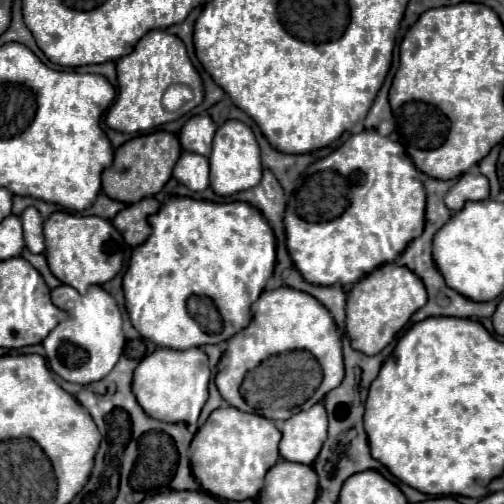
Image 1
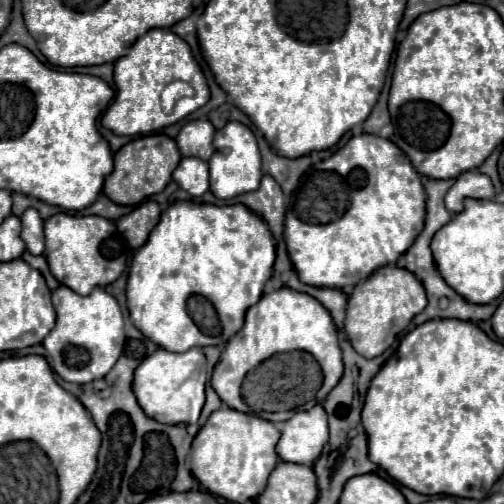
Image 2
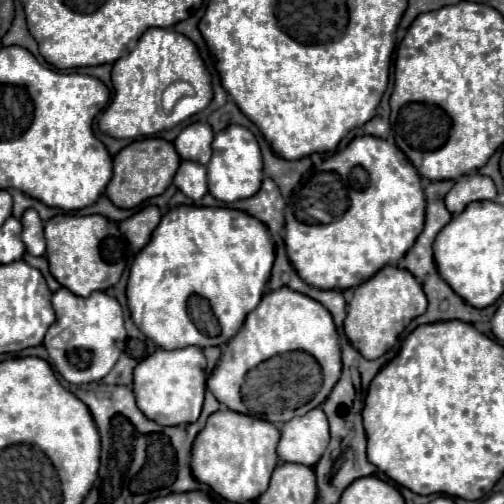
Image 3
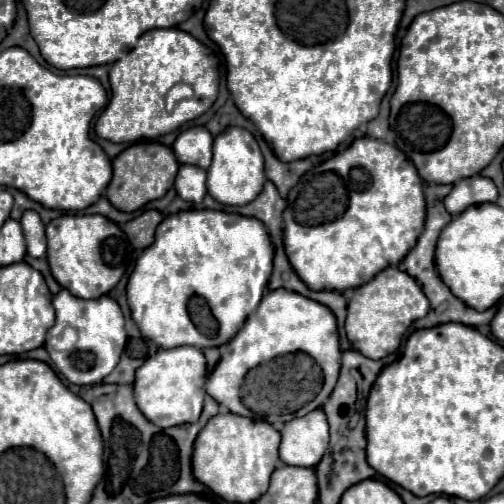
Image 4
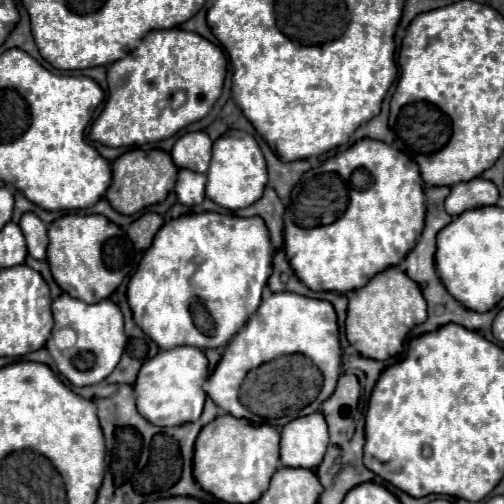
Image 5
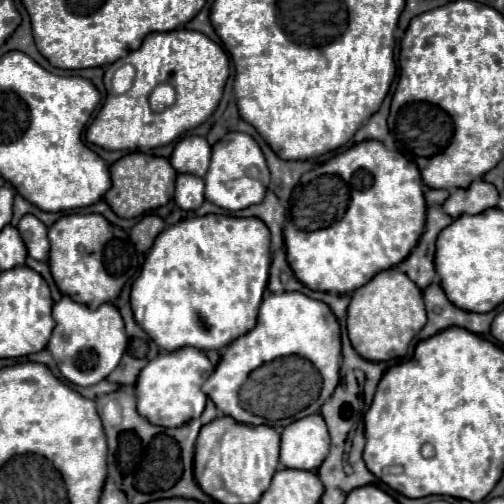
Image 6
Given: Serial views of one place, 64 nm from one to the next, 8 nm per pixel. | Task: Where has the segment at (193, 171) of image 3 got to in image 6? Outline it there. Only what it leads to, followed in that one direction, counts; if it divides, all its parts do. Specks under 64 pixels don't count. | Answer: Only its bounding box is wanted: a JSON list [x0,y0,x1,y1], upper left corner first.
[174,174,204,210]

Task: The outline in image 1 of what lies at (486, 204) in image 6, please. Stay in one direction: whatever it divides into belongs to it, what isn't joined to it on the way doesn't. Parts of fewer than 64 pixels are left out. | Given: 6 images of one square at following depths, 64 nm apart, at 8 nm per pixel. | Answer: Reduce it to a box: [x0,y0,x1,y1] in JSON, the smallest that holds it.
[444,172,490,212]

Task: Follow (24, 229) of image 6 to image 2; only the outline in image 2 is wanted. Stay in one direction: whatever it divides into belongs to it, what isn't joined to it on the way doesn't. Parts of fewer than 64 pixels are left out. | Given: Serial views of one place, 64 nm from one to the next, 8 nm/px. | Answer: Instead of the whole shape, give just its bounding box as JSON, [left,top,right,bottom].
[20,208,44,254]

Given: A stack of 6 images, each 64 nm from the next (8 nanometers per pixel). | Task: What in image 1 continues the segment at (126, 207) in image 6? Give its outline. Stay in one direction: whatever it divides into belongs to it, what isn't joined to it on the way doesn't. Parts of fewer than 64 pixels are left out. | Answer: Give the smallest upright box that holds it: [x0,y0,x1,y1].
[102,130,182,204]

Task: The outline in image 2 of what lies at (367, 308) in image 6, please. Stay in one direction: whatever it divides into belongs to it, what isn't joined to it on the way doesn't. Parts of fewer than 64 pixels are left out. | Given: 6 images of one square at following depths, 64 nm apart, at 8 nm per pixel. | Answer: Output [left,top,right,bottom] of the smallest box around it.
[344,266,426,358]

